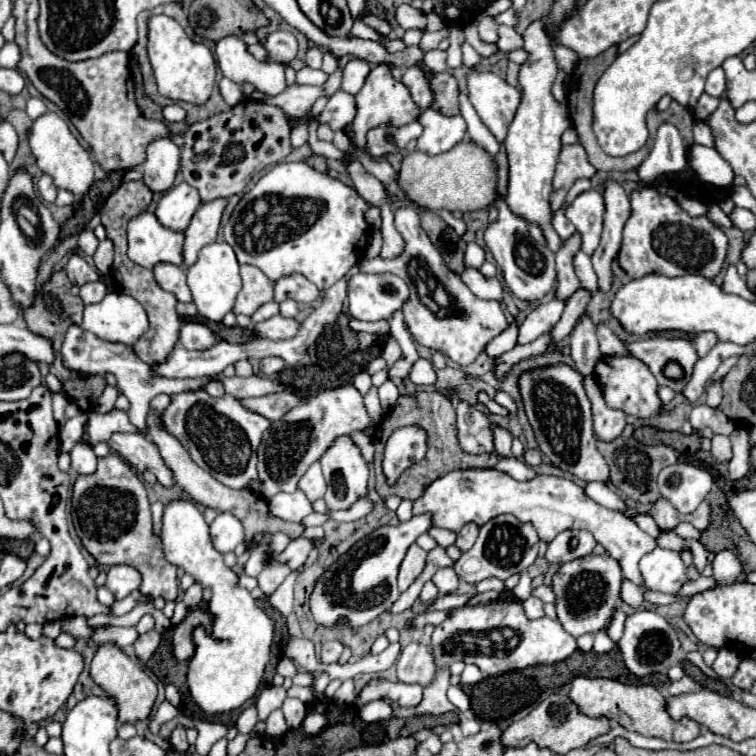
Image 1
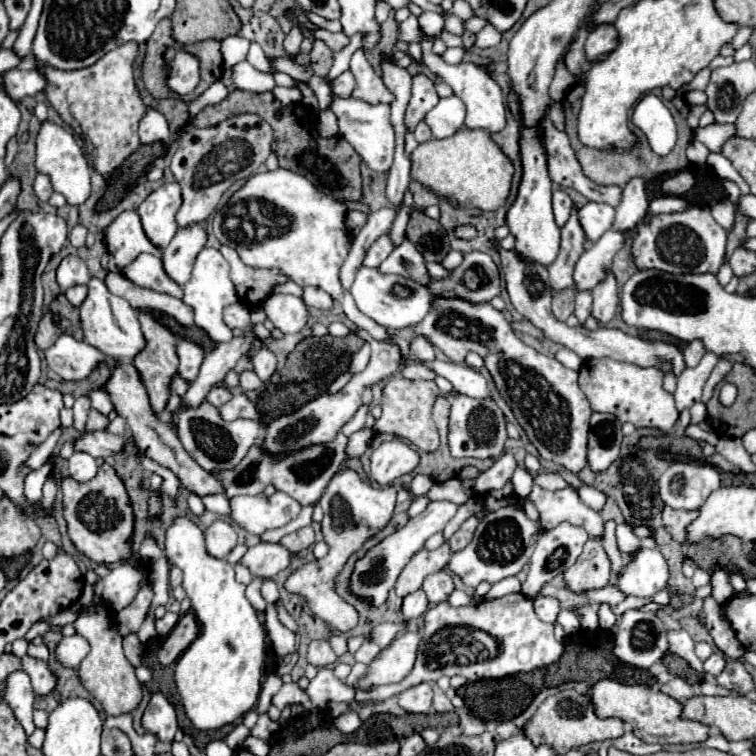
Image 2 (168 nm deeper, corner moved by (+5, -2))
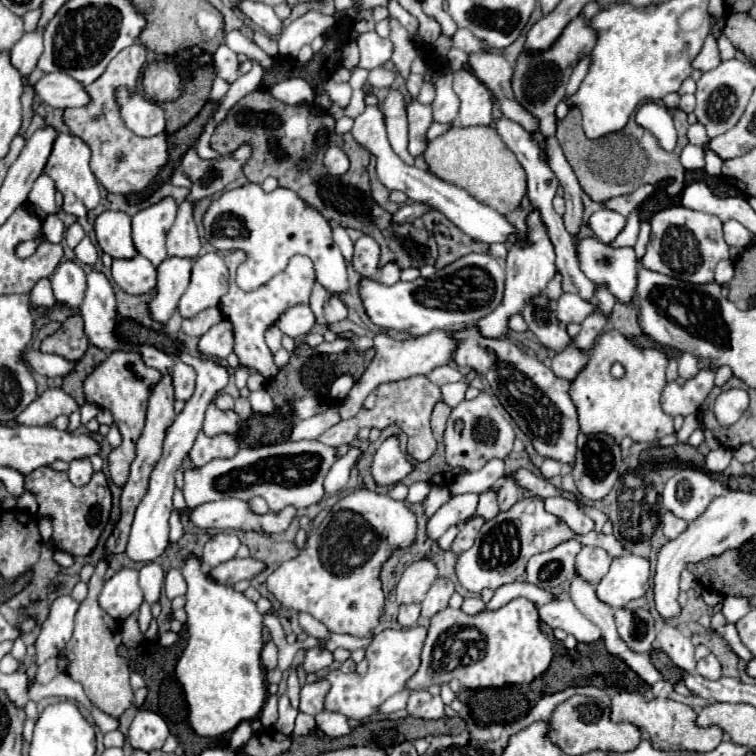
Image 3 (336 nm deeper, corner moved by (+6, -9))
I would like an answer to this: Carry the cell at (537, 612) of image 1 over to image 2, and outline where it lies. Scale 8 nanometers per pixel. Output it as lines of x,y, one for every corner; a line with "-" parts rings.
536,597
534,599
534,613
546,621
546,623
554,623
556,615
560,611
560,603
552,597

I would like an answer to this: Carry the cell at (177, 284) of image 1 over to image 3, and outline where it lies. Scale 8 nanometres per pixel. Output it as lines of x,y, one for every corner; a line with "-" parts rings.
143,256
117,258
111,264
111,276
115,284
127,294
145,294
155,288
155,268

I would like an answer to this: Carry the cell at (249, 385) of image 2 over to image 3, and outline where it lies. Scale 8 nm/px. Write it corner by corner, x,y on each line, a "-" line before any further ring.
261,388
261,390
257,390
257,392
251,392
251,396
249,396
249,402
251,402
251,408
253,408
253,412
257,412
257,414
265,414
265,416
271,416
271,414
275,414
279,408
275,406
275,402
271,400
271,396

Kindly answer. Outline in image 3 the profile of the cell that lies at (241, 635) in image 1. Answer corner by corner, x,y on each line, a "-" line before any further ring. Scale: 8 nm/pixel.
187,556
185,566
181,568
187,580
187,632
189,642
183,650
183,656
177,662
175,674
177,680
183,684
185,700
189,704
189,724
199,736
221,736
231,732
239,722
253,720
259,716
265,698
267,698
267,684
265,684
265,668
261,664
261,650
263,650
263,614
257,612
255,602
245,598
243,592
237,592
229,586
217,584
209,580
209,576
201,570
201,562
195,556

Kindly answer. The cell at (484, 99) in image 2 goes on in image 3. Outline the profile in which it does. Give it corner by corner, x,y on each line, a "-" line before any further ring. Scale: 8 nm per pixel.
461,68
455,72
453,90
461,100
459,124
461,126
487,126
493,122
493,94
471,70

